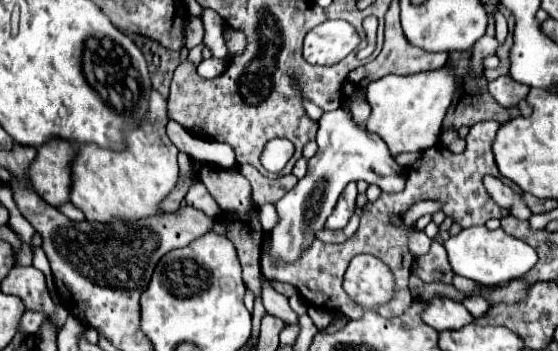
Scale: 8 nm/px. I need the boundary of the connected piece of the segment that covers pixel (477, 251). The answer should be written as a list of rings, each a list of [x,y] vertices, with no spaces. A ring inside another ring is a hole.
[[[486,226],[464,228],[460,234],[450,236],[444,242],[444,248],[448,252],[450,266],[458,276],[470,278],[484,286],[496,286],[496,284],[514,280],[514,278],[526,274],[538,260],[536,250],[532,246],[506,234],[502,228],[496,228],[496,230],[488,230]]]

